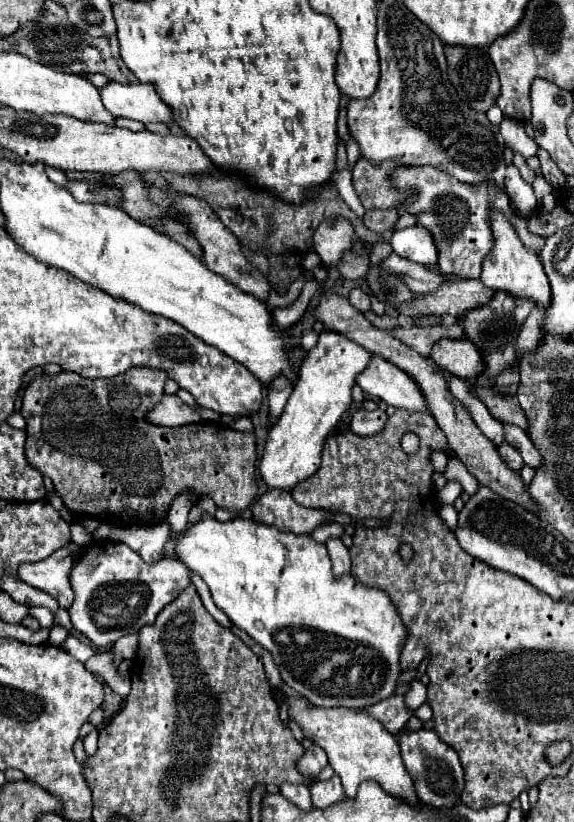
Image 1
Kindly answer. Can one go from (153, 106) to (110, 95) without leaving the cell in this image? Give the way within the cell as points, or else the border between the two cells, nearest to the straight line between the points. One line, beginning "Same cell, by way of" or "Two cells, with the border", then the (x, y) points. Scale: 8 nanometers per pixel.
Same cell, by way of (147, 103)

